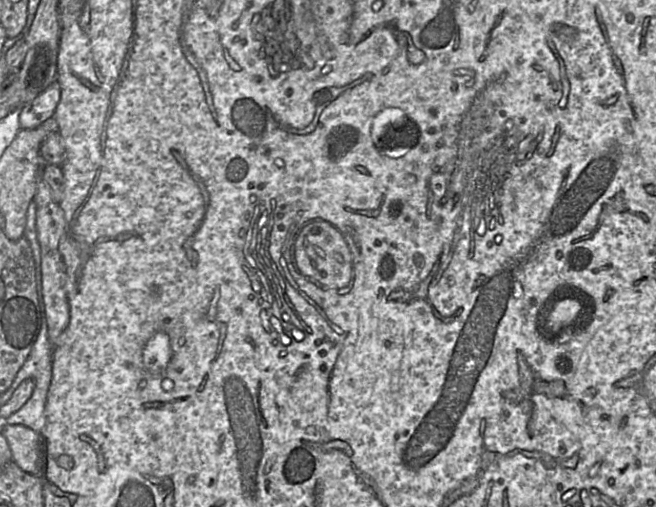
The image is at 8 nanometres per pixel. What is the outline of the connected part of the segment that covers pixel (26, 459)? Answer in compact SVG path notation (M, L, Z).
M6 424L2 430L6 437L11 453L12 460L25 472L39 477L40 457L42 450L42 440L34 430L21 424Z

